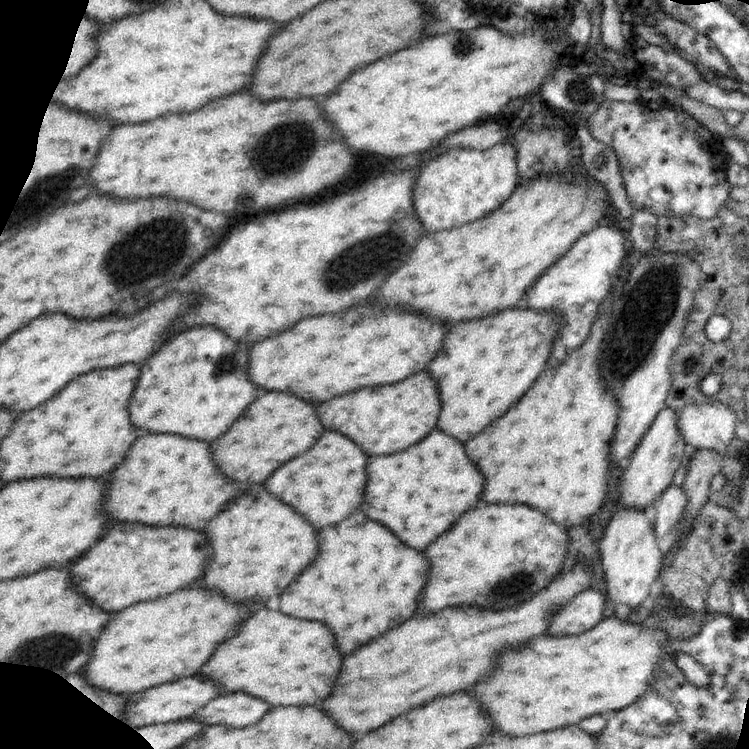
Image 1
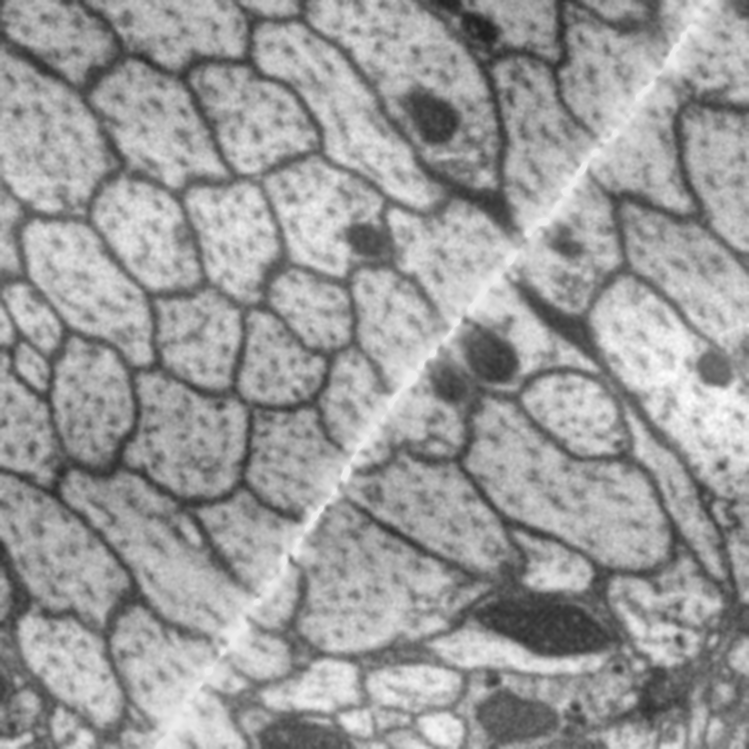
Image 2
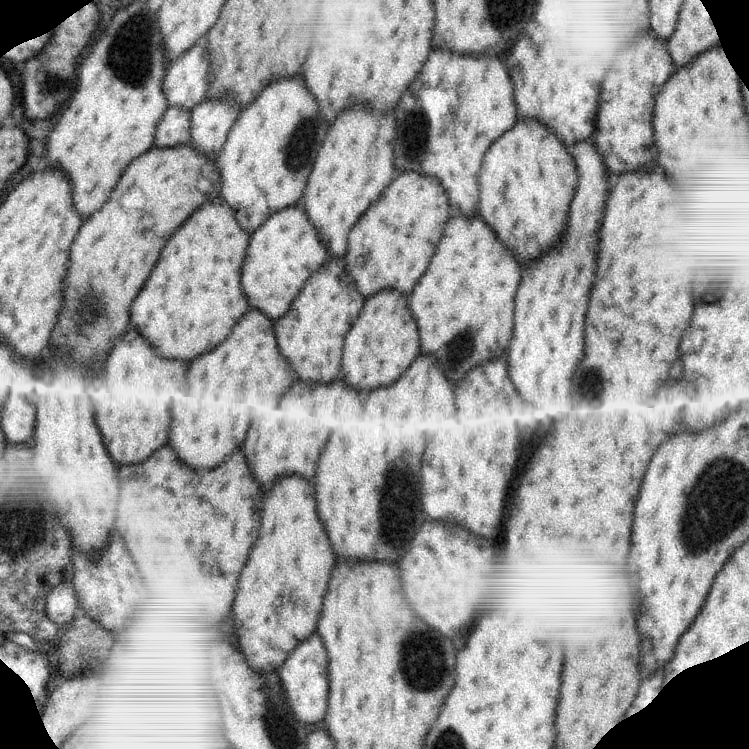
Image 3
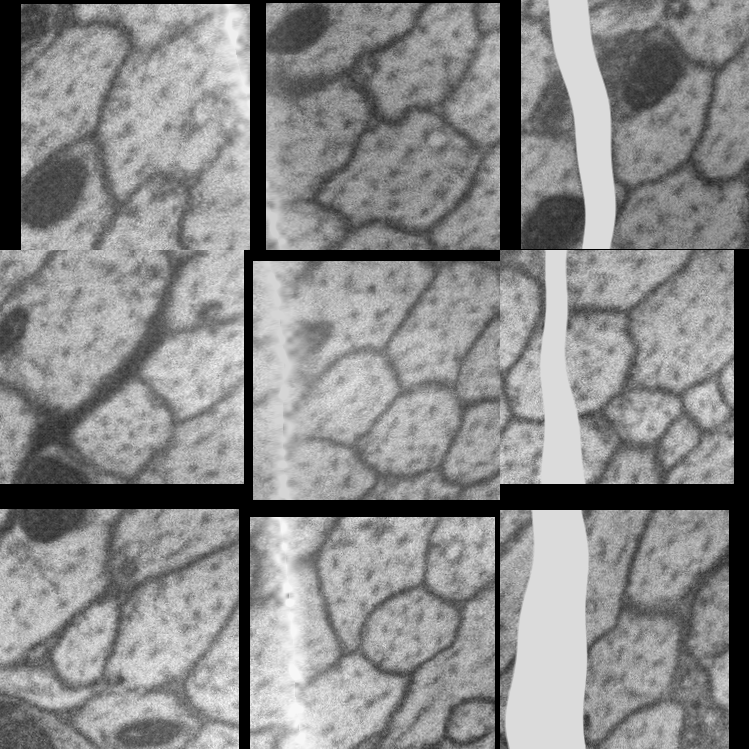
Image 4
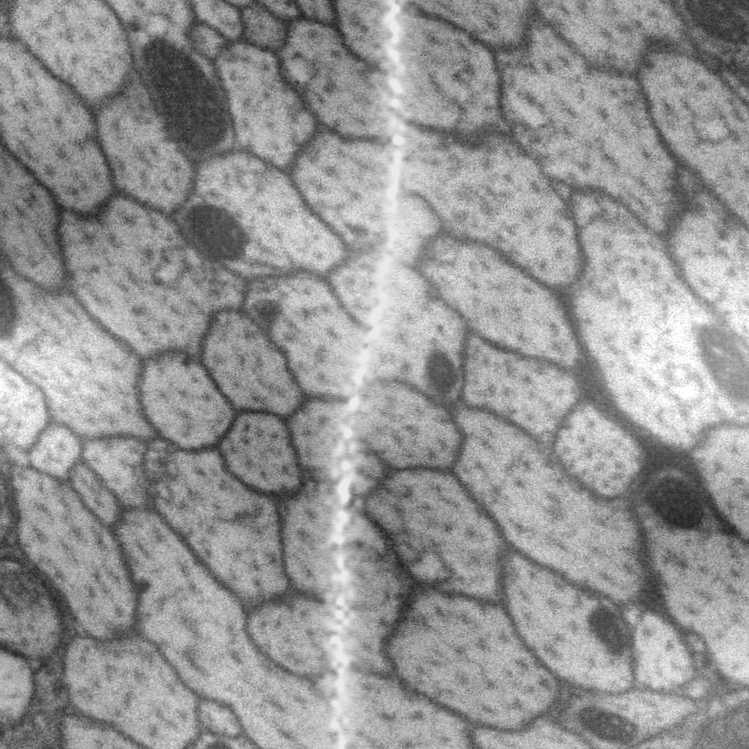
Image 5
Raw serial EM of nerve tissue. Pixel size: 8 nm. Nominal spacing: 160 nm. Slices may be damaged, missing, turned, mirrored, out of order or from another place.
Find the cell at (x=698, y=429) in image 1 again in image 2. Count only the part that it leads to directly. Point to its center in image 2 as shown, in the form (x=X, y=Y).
(x=442, y=730)

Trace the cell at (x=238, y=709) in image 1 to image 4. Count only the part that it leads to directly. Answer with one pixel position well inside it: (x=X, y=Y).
(x=684, y=435)

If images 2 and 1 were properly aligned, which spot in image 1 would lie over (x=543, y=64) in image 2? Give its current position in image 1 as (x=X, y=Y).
(x=144, y=122)

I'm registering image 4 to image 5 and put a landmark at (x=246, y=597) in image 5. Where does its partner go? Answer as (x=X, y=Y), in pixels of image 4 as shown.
(x=451, y=612)

